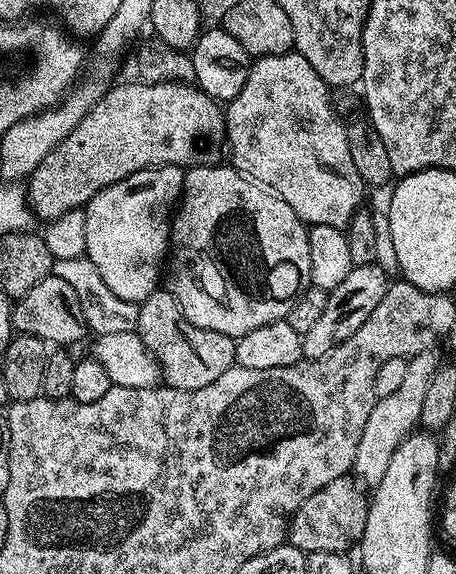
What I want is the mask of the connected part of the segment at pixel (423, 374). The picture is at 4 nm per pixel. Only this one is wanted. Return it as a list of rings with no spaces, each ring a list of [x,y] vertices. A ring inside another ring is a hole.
[[[430,351],[408,358],[403,384],[392,395],[378,397],[375,407],[371,407],[371,415],[367,415],[367,427],[363,427],[363,435],[359,439],[359,448],[355,451],[355,463],[351,470],[352,476],[362,486],[375,487],[379,484],[399,443],[403,443],[403,439],[407,439],[409,434],[418,428],[423,411],[423,398],[427,396],[431,375],[435,375],[439,364],[439,358],[435,354],[436,352]]]

